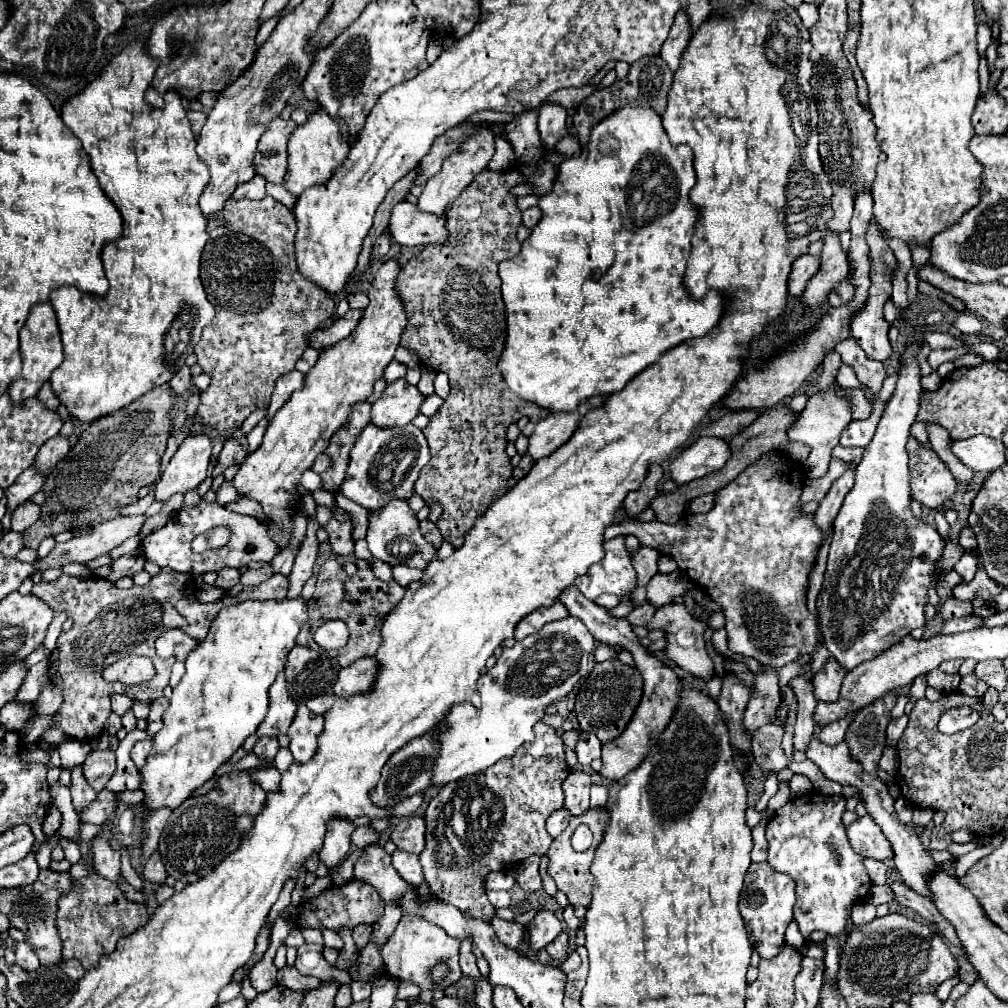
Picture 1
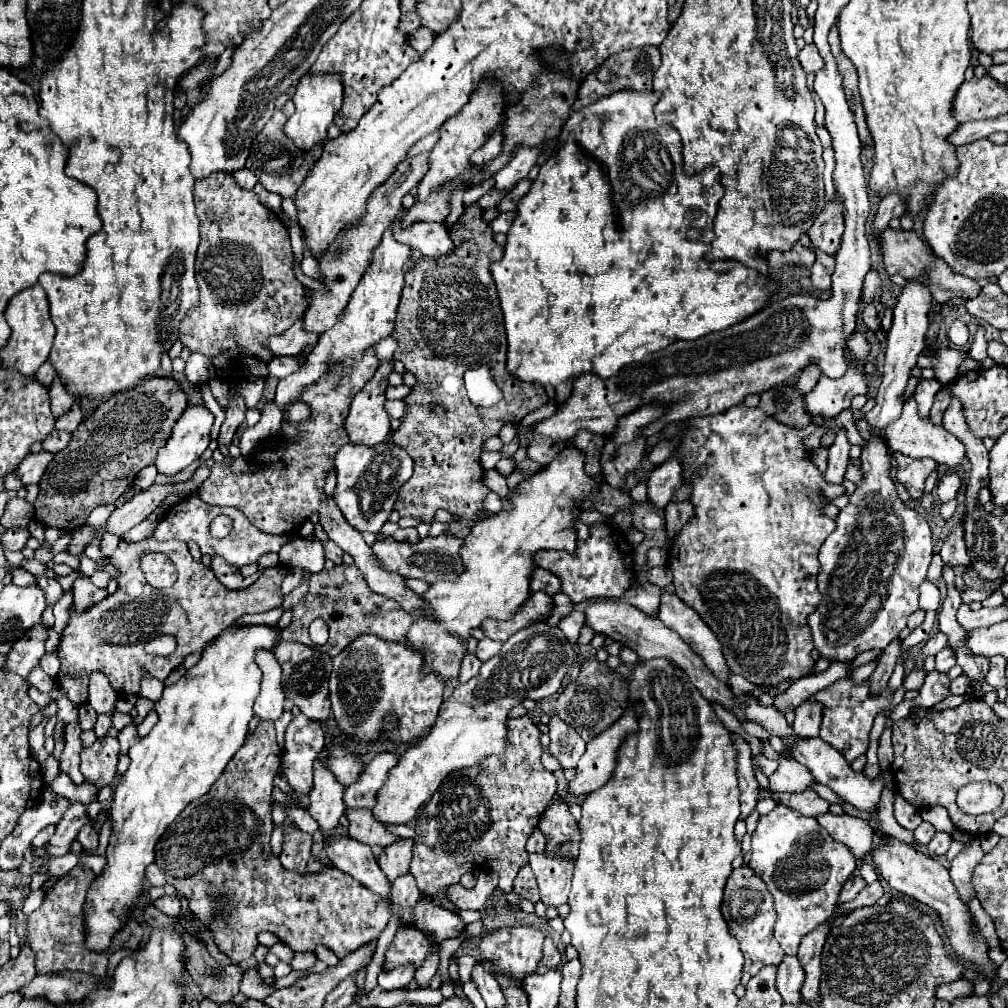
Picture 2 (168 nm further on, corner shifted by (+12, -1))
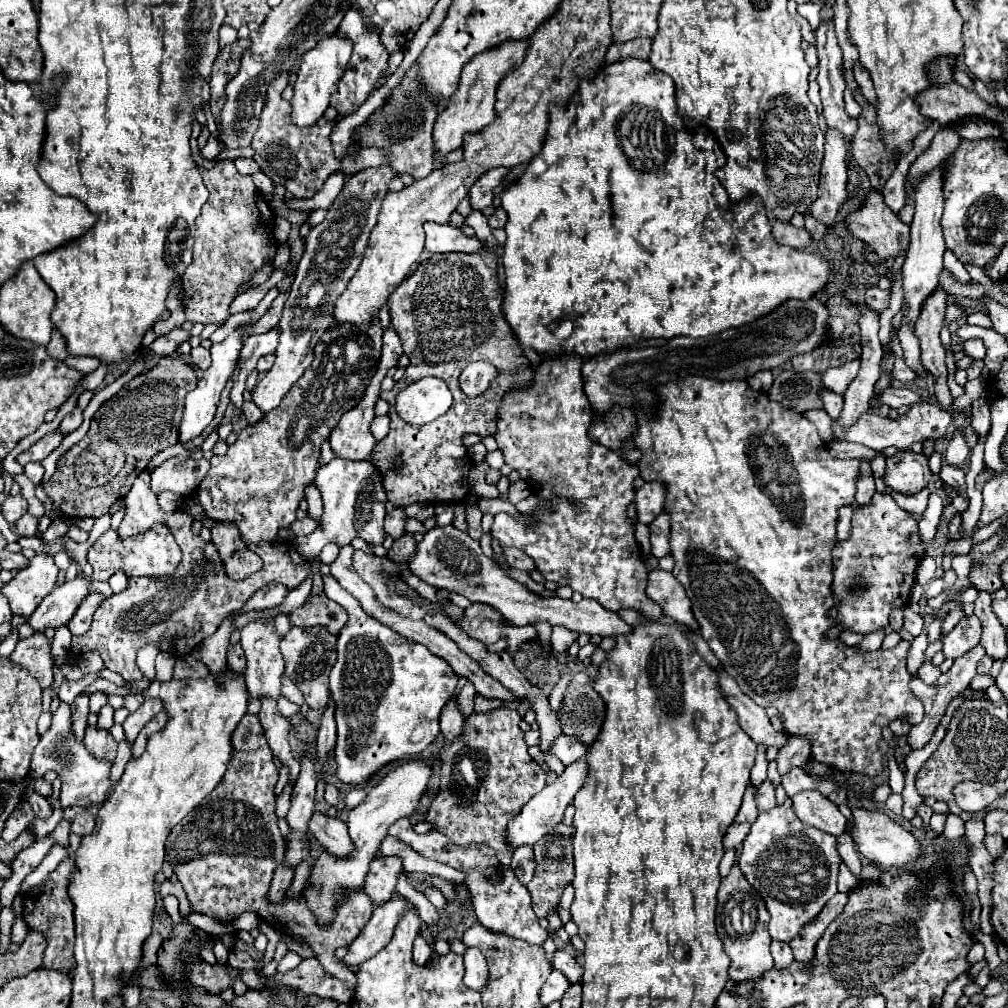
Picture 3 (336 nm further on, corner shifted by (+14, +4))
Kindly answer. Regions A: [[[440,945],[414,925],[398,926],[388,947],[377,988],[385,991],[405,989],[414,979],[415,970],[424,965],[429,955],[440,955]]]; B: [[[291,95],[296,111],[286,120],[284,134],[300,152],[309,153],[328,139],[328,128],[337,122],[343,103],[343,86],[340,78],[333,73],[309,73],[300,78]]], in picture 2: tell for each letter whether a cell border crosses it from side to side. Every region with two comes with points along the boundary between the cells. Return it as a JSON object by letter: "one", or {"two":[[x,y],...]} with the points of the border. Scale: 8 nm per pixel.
{"A":{"two":[[383,970],[404,965],[408,965],[414,970]]},"B":"one"}

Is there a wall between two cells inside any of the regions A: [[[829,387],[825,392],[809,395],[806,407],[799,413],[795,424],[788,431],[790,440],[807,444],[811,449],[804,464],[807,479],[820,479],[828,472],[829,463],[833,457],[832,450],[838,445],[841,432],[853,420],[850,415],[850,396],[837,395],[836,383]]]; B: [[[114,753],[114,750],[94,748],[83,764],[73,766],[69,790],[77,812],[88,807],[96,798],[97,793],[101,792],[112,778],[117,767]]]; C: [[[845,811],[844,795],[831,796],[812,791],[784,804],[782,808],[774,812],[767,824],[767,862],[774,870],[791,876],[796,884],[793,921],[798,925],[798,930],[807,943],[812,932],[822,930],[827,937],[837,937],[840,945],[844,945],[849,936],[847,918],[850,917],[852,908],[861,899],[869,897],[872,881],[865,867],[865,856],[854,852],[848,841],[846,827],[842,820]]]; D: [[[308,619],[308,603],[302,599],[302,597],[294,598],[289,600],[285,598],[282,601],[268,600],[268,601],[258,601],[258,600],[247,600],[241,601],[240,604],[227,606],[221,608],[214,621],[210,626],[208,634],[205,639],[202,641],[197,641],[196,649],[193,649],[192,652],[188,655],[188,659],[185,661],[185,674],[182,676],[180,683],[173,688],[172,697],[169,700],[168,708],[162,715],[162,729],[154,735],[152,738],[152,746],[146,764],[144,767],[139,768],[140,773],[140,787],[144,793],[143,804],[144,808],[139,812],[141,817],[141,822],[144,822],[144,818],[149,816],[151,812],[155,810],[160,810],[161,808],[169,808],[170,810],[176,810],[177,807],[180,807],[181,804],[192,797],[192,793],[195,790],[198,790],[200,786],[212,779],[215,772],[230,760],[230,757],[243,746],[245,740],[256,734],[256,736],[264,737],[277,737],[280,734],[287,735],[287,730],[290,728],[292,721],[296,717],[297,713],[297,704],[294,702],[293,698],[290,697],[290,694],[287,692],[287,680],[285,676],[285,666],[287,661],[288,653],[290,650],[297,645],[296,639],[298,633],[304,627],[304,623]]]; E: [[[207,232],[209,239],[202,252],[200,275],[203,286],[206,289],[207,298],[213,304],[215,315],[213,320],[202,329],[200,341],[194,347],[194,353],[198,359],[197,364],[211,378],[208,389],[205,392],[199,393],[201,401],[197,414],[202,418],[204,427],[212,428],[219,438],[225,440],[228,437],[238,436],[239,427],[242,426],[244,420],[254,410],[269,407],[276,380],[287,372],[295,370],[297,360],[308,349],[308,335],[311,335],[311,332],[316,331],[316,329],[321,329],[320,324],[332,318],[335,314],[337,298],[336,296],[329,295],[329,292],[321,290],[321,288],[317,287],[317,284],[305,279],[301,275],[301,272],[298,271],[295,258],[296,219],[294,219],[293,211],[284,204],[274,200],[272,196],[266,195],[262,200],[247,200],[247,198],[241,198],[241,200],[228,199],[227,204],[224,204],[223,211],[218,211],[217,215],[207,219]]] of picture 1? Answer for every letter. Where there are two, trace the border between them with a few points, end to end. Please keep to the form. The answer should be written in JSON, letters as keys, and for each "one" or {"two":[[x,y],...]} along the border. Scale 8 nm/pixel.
{"A":"one","B":{"two":[[81,765],[84,778],[96,793]]},"C":"one","D":{"two":[[284,669],[275,676],[275,679],[268,688],[268,709],[257,725],[256,733]]},"E":"one"}

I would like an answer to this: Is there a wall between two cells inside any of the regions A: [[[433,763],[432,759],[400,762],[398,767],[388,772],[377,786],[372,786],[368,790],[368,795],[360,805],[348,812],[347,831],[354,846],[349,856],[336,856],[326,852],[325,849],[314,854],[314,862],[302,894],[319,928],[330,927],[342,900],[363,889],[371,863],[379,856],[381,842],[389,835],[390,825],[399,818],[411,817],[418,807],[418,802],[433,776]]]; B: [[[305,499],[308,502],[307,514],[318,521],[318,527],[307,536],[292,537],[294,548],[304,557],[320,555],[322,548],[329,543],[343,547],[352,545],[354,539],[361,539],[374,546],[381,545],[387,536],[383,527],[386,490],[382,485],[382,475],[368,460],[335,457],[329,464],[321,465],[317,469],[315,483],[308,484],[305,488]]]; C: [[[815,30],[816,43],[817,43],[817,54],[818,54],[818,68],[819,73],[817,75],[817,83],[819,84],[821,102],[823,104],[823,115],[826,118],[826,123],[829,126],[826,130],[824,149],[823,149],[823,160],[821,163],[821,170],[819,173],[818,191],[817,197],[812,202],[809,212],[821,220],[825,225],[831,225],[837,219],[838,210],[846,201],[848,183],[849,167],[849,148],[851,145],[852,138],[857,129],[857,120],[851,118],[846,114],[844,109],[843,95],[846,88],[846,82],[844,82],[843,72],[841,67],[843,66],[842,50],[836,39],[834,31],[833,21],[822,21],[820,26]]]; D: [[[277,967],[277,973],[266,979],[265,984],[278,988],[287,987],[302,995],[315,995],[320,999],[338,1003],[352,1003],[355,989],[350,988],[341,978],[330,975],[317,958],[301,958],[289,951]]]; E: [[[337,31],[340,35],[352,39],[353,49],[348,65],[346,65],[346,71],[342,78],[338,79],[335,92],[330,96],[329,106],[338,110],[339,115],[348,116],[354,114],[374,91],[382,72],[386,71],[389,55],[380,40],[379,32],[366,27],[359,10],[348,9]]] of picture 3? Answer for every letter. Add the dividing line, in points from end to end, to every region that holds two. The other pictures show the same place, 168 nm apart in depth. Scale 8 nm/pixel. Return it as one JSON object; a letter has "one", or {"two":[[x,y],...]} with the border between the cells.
{"A":"one","B":{"two":[[315,482],[322,501],[322,512],[318,522]]},"C":{"two":[[829,128],[835,127],[841,133],[845,146],[848,149]]},"D":{"two":[[302,958],[292,969],[284,973],[277,973]]},"E":"one"}

